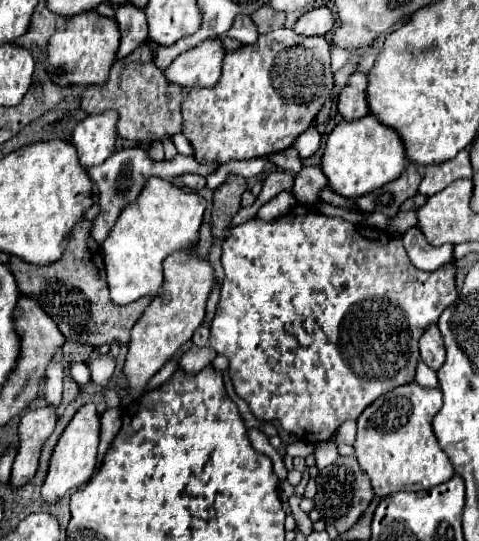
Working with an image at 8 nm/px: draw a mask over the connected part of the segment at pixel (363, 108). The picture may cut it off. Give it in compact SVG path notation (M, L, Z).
M357 72L349 78L347 86L339 94L339 114L343 120L357 120L369 114L367 104L367 76Z

